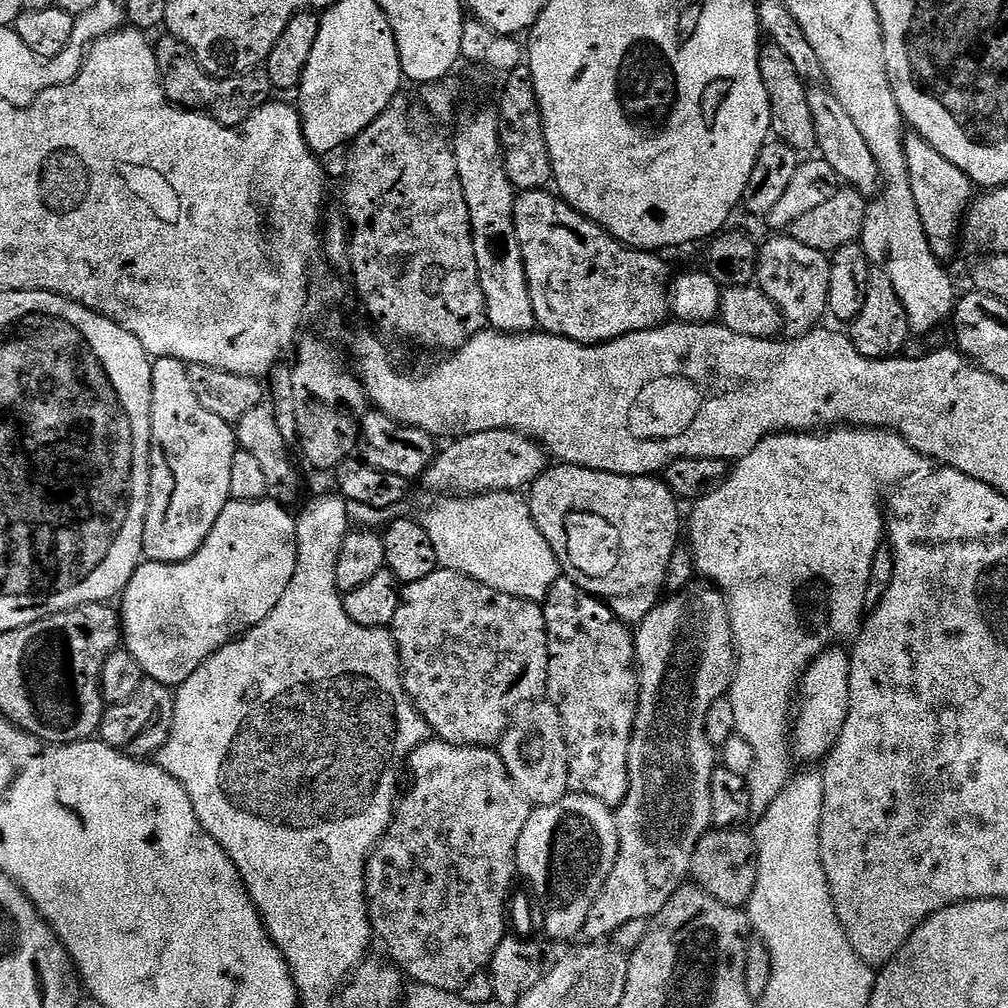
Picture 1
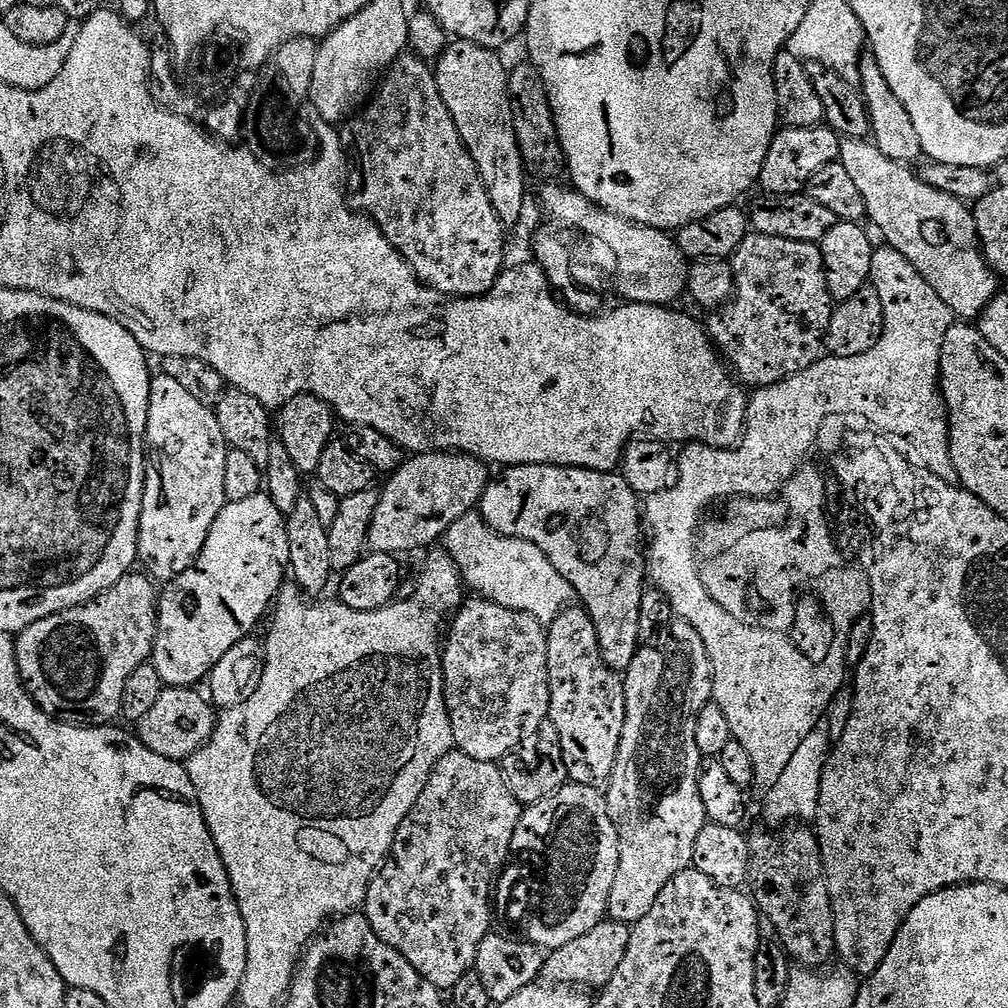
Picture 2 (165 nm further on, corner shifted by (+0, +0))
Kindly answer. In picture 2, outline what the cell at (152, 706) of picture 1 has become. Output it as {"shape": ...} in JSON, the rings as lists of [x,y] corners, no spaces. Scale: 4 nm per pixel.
{"shape":[[[165,686],[158,702],[154,702],[149,712],[142,714],[142,718],[135,721],[135,735],[140,737],[147,748],[154,750],[154,754],[162,754],[162,758],[171,760],[187,761],[200,747],[212,739],[212,732],[216,728],[217,713],[205,697],[204,700],[192,688]]]}

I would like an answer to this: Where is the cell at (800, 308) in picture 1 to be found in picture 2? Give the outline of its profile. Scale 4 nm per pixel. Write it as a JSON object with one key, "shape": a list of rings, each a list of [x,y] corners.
{"shape":[[[748,234],[730,257],[730,263],[735,276],[734,303],[744,308],[748,325],[744,332],[740,332],[736,324],[716,324],[710,328],[710,335],[717,349],[730,361],[735,375],[745,385],[776,384],[806,370],[819,360],[822,356],[820,347],[824,344],[824,335],[829,335],[834,311],[834,301],[827,288],[827,271],[821,245],[794,242],[777,236]]]}

